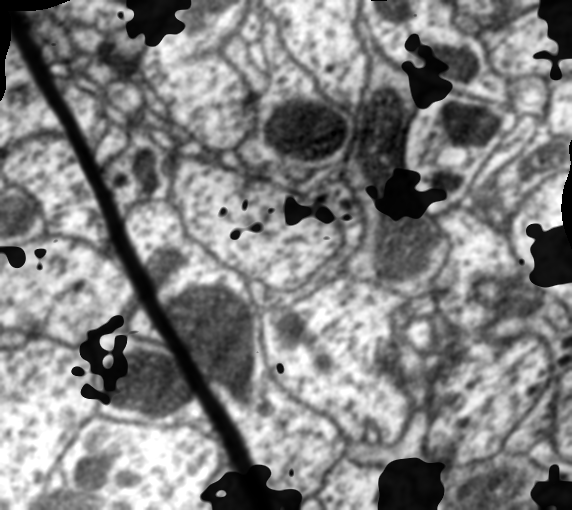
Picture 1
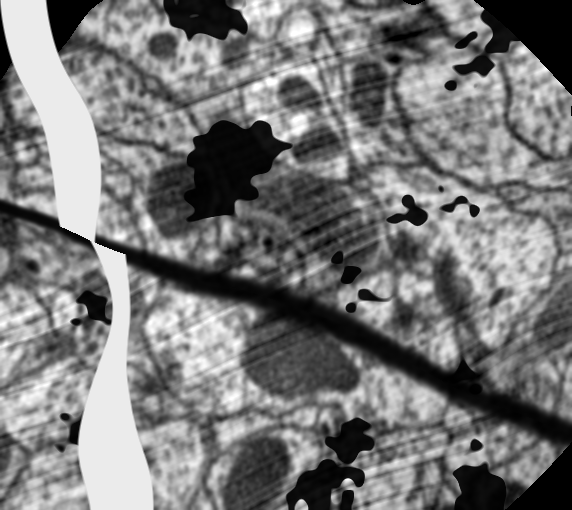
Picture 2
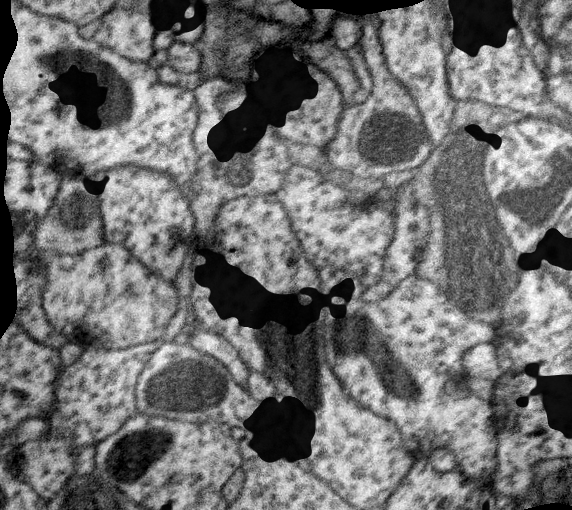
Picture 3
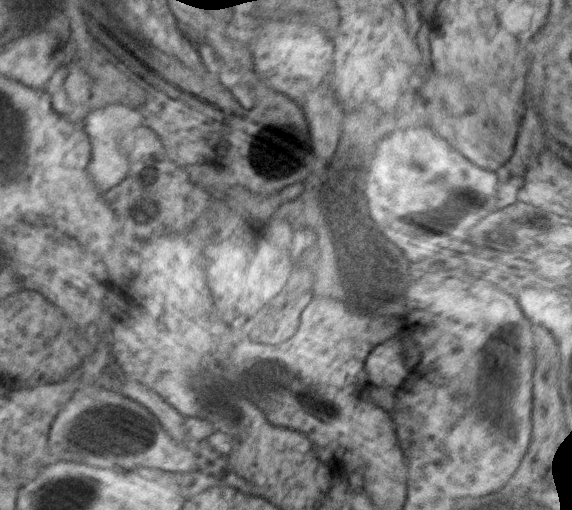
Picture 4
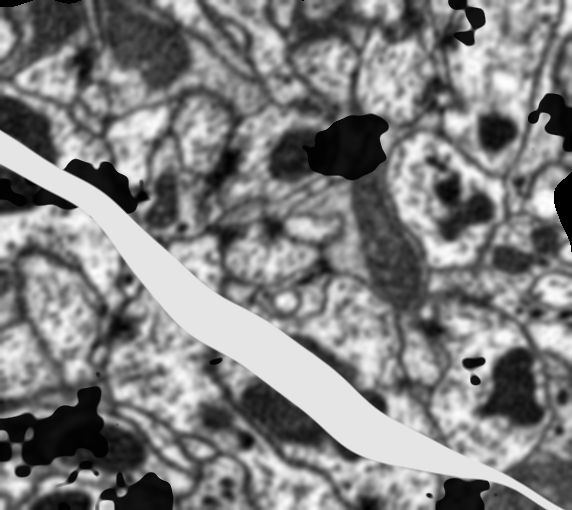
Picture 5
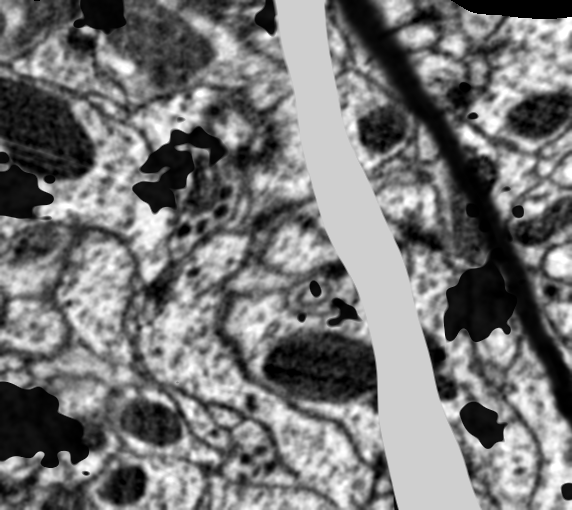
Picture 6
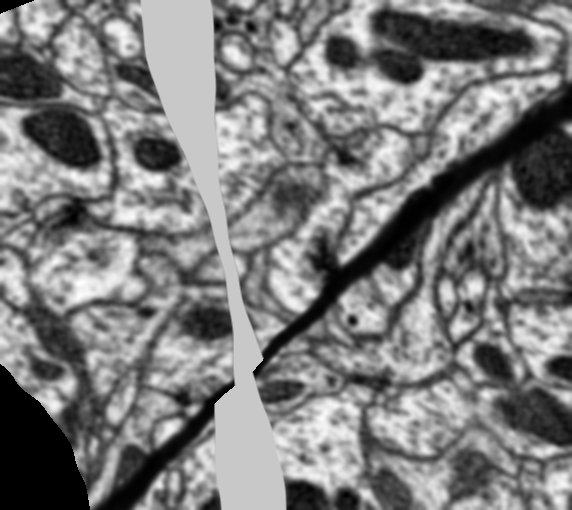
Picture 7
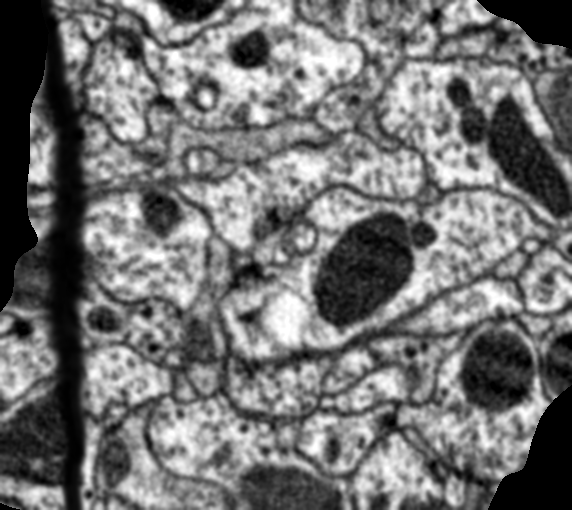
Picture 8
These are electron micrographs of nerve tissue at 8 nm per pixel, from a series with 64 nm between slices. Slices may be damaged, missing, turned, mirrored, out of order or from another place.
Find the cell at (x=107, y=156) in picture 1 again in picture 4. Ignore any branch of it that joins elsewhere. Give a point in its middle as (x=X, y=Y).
(x=107, y=125)

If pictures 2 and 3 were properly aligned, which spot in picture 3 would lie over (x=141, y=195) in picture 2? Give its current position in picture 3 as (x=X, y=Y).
(x=365, y=113)

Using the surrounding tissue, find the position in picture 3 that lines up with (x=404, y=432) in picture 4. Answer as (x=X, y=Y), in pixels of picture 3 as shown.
(x=500, y=415)

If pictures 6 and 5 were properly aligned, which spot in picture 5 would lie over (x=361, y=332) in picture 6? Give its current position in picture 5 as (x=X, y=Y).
(x=337, y=339)

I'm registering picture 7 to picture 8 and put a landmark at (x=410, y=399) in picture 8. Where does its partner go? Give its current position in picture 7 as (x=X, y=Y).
(x=498, y=271)

